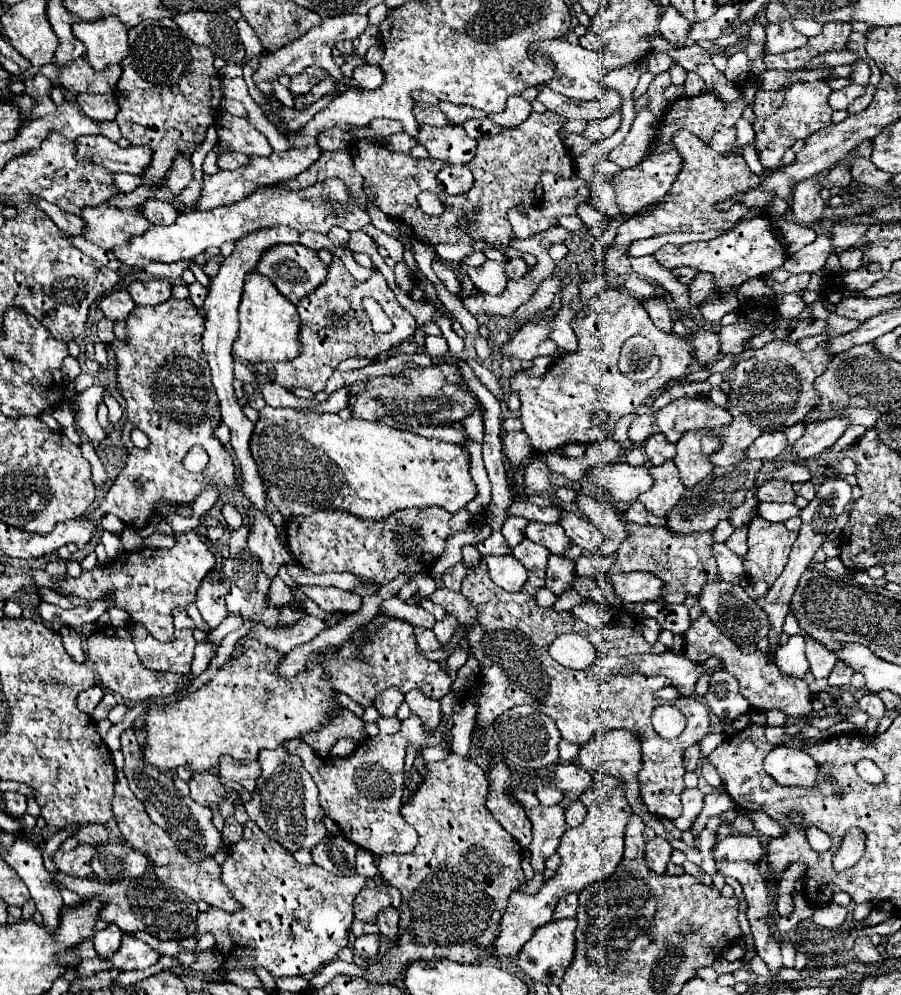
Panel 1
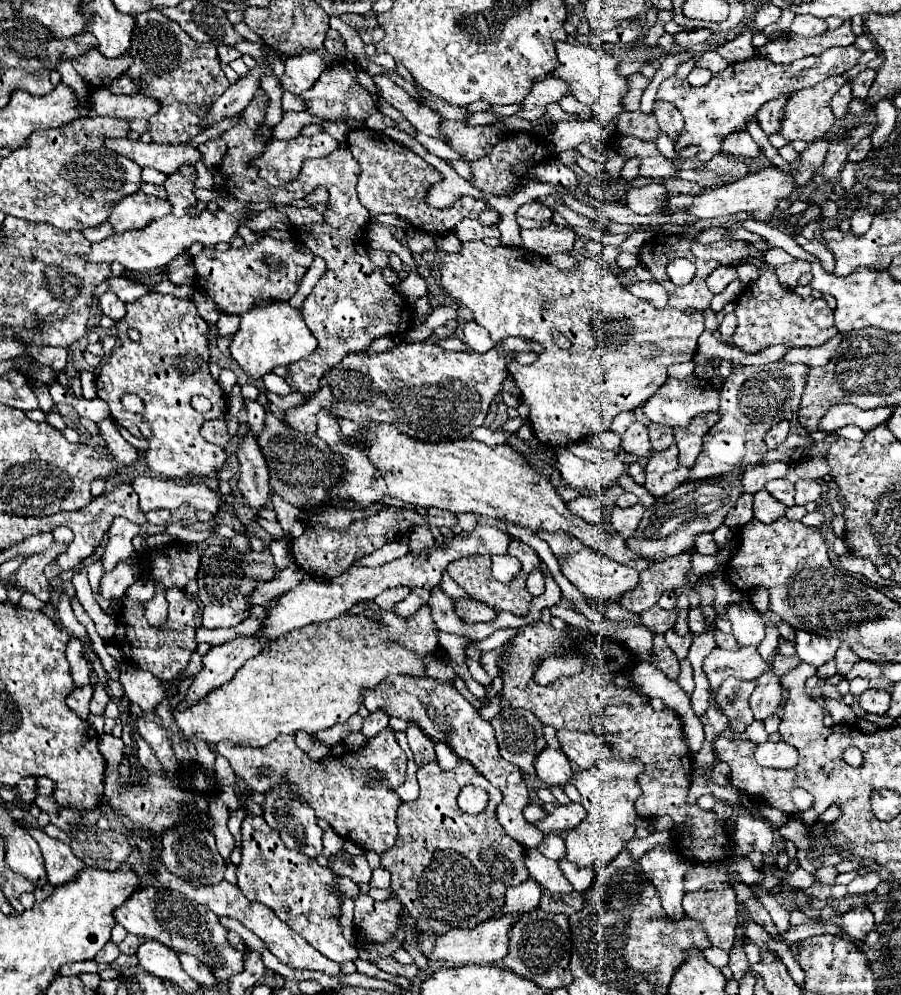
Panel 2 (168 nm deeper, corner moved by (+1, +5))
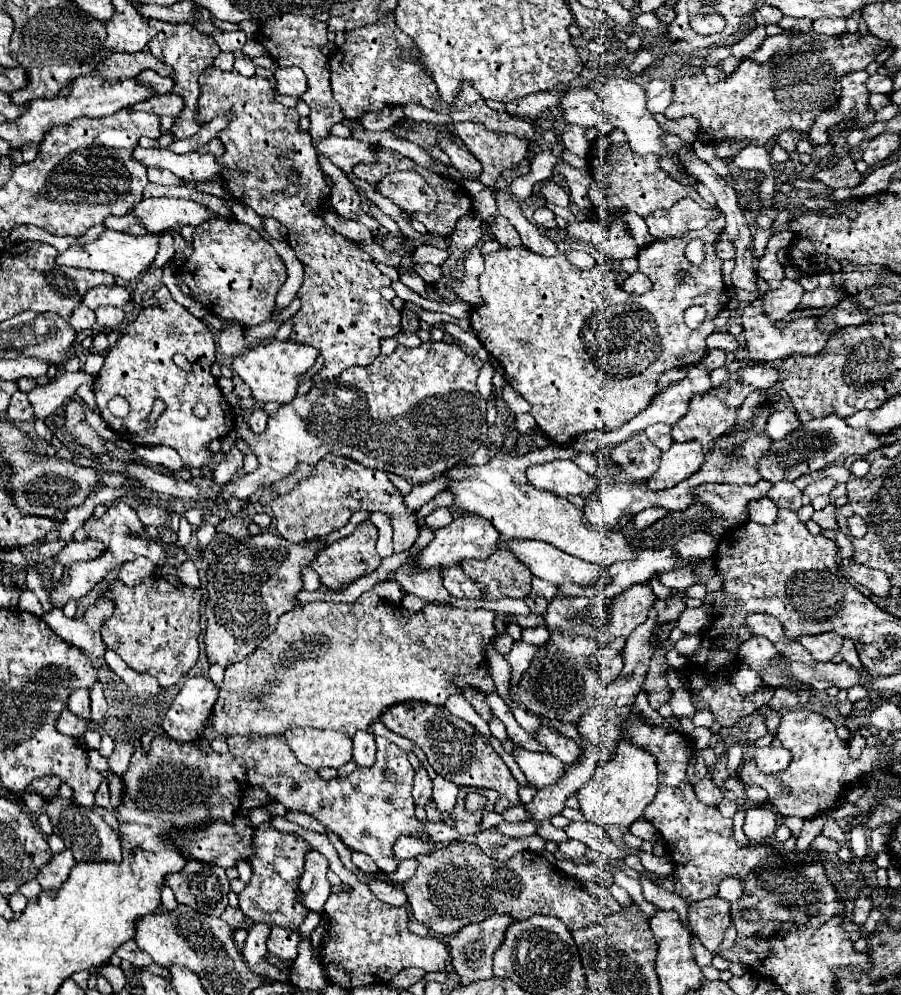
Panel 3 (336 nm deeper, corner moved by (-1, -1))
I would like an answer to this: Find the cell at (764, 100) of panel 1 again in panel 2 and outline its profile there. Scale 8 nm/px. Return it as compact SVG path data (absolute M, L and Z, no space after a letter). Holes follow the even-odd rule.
M779 96L775 100L765 102L757 110L757 122L765 130L765 134L773 134L773 132L779 130L779 118L783 116L783 106L785 104L787 104L787 98L785 96Z

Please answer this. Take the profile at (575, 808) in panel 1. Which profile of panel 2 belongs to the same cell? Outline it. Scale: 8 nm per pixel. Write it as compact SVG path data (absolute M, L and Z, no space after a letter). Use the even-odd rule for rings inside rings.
M567 804L567 806L559 806L553 814L549 814L543 822L541 828L545 834L551 832L563 832L563 830L573 830L581 820L585 818L585 808L581 804Z

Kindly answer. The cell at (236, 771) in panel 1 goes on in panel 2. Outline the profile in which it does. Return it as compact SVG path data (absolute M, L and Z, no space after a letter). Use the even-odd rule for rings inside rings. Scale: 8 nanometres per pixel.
M391 728L381 730L375 738L365 742L355 752L329 756L319 762L311 760L289 734L279 734L271 744L263 748L219 742L215 750L229 760L235 776L255 792L267 792L275 784L279 784L283 774L287 774L299 798L309 802L315 814L327 820L341 838L351 840L359 848L383 854L385 850L395 846L397 808L401 806L397 788L405 782L407 756L397 744Z

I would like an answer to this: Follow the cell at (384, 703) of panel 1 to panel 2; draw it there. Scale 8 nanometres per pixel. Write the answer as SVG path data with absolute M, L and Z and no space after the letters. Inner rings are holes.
M381 708L381 710L375 710L373 714L369 714L365 718L361 732L367 736L367 740L371 740L377 732L381 732L383 728L387 728L387 724L389 724L389 714Z

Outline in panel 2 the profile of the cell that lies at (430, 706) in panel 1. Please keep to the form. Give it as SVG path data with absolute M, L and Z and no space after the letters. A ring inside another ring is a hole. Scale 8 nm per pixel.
M409 722L407 726L407 740L415 754L415 762L421 766L423 762L429 762L435 758L435 740L431 740L415 722Z

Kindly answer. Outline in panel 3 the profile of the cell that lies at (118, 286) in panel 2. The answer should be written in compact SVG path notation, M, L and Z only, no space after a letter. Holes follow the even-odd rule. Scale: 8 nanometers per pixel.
M113 284L113 286L101 286L101 288L89 290L83 296L81 304L91 308L91 310L95 310L99 306L117 306L117 308L121 308L121 306L125 306L129 302L129 298L131 296L129 296L127 288L121 288L121 286Z

